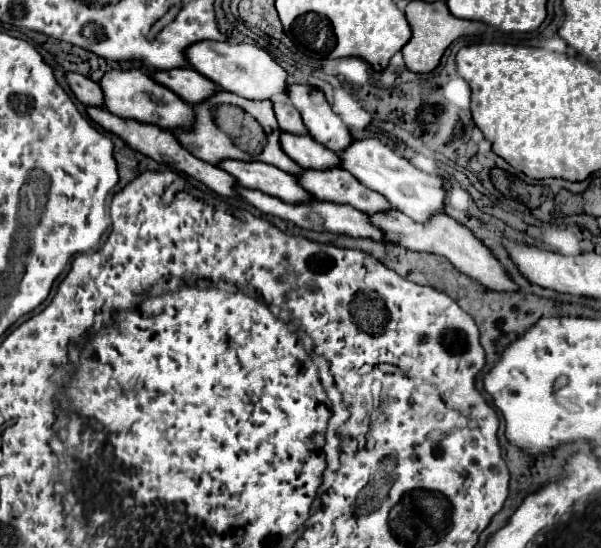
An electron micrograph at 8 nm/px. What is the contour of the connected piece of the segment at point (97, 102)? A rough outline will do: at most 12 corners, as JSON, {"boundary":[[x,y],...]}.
{"boundary":[[66,74],[76,98],[104,108],[104,92],[82,74]]}

